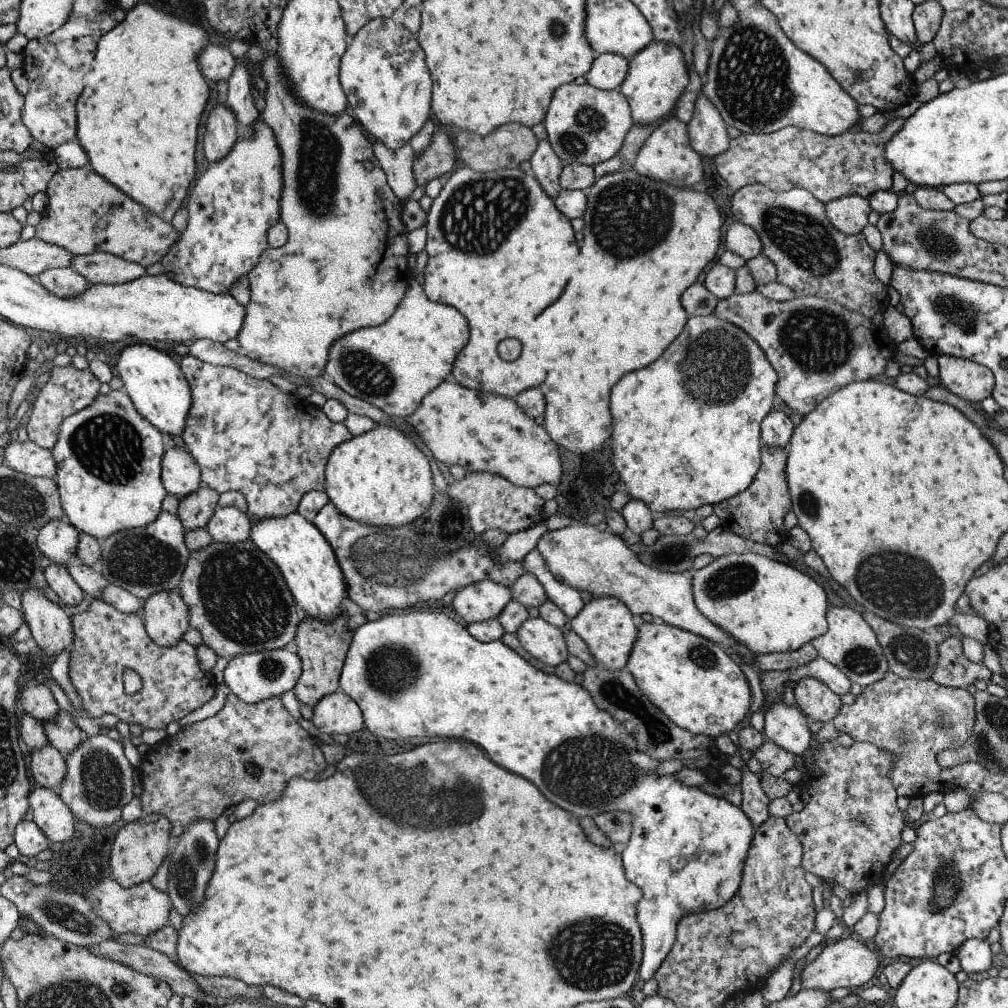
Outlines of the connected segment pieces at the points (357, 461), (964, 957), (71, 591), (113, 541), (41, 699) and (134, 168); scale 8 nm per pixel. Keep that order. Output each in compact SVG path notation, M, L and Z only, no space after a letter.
M378 425L334 448L328 458L325 492L346 518L366 526L399 528L420 518L435 494L430 462L403 431Z
M972 938L966 940L954 954L965 973L981 973L992 967L993 953L990 946L986 939Z
M50 563L44 570L44 577L52 591L62 600L62 604L76 607L85 599L85 592L74 582L64 564Z
M162 510L157 520L136 530L124 530L106 538L102 543L102 556L92 568L100 572L110 585L132 592L134 596L146 601L154 594L176 590L181 585L185 568L189 564L191 551L186 543L184 524L177 514Z
M30 680L22 688L22 702L20 704L29 716L36 718L42 724L44 722L48 724L50 720L54 722L54 718L58 718L58 714L61 713L50 688L36 680Z
M138 3L101 39L92 70L84 76L82 102L77 102L78 138L75 140L86 152L89 165L165 222L174 221L196 174L198 124L210 92L198 58L206 44L209 44L208 36L200 26L170 16L150 4Z

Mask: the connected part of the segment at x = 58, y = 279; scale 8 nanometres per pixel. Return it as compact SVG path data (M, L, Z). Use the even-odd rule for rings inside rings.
M73 267L48 268L36 278L46 290L53 291L60 298L72 298L89 290L89 280L78 274Z

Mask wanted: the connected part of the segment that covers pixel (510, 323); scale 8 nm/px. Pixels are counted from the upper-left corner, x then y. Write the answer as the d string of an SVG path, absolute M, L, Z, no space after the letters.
M457 166L457 169L445 178L443 185L440 195L432 202L432 207L430 211L427 212L427 222L425 224L427 240L424 250L428 254L428 264L426 264L426 268L424 268L423 290L428 300L458 310L458 312L466 318L466 322L468 322L469 340L466 347L462 348L462 353L458 354L454 362L451 379L457 384L465 388L470 388L471 390L486 393L490 392L490 394L515 398L518 394L534 388L534 386L540 387L540 384L546 380L546 370L540 366L542 360L536 360L536 354L530 352L528 348L522 348L520 358L514 362L505 362L502 360L497 348L503 339L520 338L520 334L518 334L518 332L520 332L520 326L522 326L522 324L528 324L528 320L534 322L534 318L536 318L546 306L550 306L552 302L556 302L556 300L560 298L560 294L564 292L564 286L566 286L568 280L570 280L572 268L576 268L576 266L574 266L574 260L576 260L578 254L580 254L580 252L578 252L578 244L574 236L575 232L572 228L571 220L563 216L556 209L555 202L544 193L540 184L536 182L536 178L534 178L534 176L528 176L528 174L520 170L520 168L480 173L472 170L470 167Z

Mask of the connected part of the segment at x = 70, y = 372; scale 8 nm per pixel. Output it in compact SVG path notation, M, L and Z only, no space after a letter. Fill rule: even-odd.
M68 365L49 367L49 371L51 372L50 380L41 385L38 396L35 396L31 403L32 410L30 410L26 431L28 431L29 440L52 452L52 448L61 438L62 422L66 418L73 417L80 410L88 408L97 400L100 382L89 368L78 370L73 365Z

